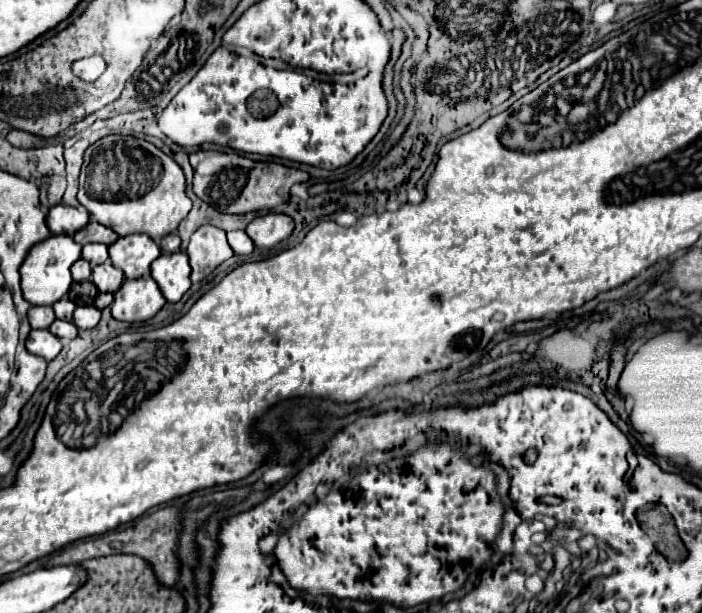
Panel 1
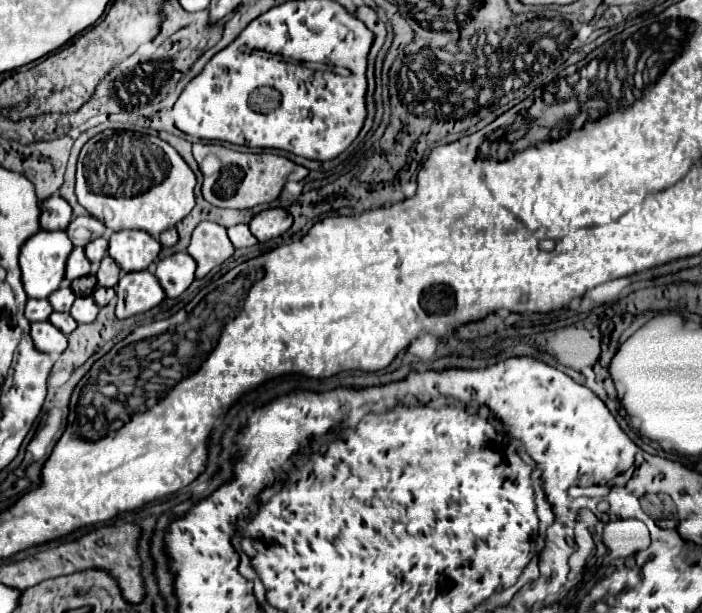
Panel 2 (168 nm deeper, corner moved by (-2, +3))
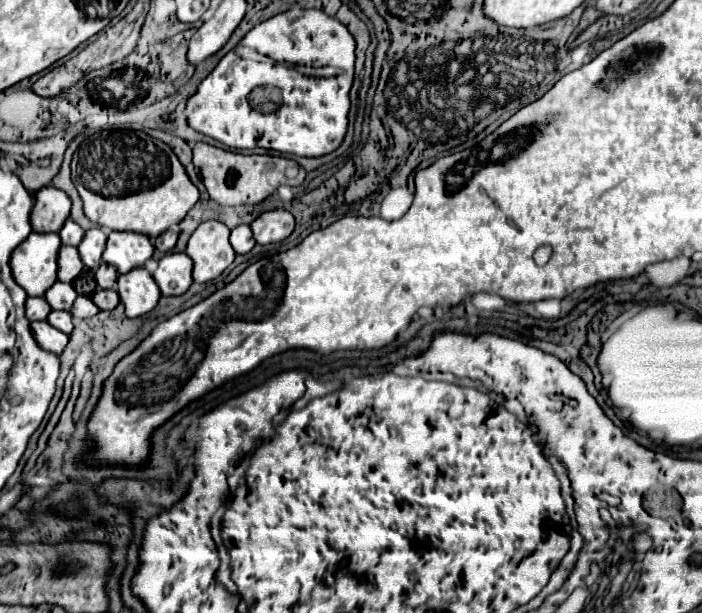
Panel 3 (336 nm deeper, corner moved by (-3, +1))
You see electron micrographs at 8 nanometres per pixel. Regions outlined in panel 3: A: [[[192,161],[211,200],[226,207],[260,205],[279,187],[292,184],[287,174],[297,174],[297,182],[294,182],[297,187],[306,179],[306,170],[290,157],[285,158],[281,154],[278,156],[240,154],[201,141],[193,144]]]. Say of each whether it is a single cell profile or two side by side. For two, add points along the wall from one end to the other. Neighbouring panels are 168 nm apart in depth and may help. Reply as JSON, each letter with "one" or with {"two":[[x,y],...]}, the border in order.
{"A":"one"}

